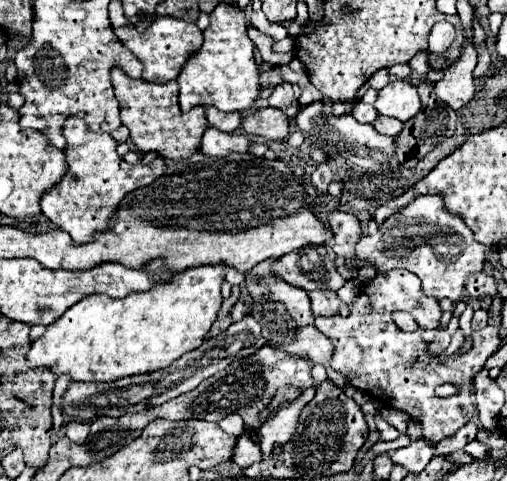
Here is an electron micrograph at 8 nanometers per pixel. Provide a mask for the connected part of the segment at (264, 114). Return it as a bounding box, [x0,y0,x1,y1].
[241,108,289,140]

